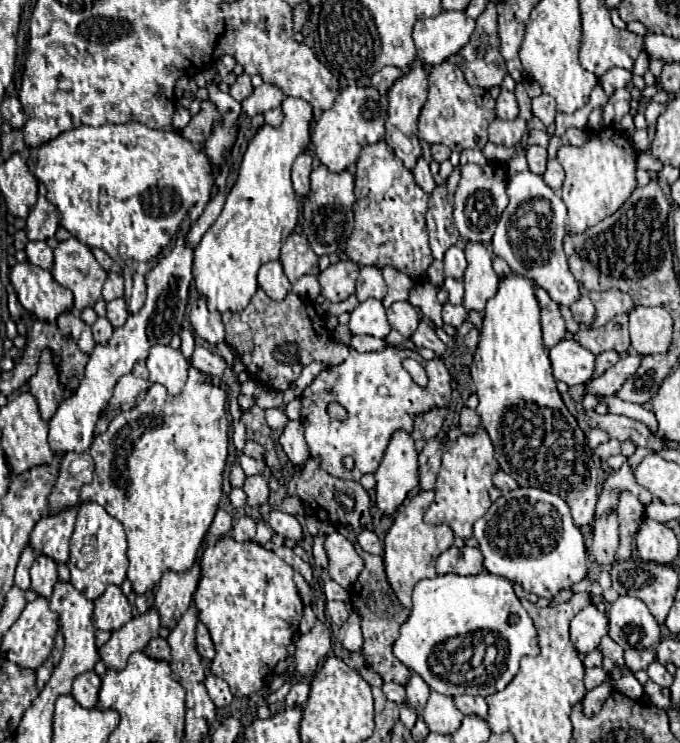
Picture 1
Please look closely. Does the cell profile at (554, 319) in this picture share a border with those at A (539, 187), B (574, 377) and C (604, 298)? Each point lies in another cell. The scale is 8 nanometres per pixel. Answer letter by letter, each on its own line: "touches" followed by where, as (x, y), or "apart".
A: touches (548, 294)
B: touches (556, 344)
C: apart

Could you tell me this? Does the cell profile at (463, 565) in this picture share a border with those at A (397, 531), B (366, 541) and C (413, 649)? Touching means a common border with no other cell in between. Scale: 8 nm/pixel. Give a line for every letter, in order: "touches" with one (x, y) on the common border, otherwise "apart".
A: touches (438, 558)
B: apart
C: touches (460, 574)

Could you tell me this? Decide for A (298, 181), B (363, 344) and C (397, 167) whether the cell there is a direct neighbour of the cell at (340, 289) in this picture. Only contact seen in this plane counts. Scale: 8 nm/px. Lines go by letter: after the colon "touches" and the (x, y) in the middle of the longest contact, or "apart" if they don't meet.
A: apart
B: apart
C: touches (354, 261)

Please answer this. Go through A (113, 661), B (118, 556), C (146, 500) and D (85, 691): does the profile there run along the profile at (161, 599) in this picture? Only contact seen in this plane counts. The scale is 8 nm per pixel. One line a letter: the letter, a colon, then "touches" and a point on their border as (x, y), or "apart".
A: touches (158, 615)
B: apart
C: touches (173, 571)
D: apart

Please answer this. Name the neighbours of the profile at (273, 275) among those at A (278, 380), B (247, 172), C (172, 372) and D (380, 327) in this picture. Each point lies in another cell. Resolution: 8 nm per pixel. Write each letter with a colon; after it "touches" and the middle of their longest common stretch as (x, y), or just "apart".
A: touches (270, 297)
B: touches (261, 267)
C: apart
D: apart

